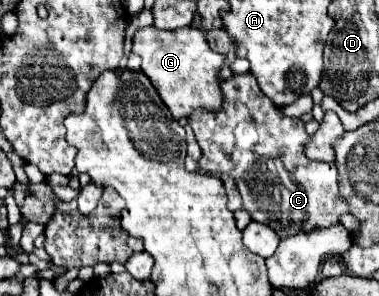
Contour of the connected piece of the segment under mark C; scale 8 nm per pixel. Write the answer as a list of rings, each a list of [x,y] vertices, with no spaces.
[[[251,73],[233,75],[219,87],[223,91],[221,109],[197,109],[189,117],[203,149],[197,161],[199,169],[213,175],[231,175],[241,191],[243,207],[257,223],[271,225],[281,239],[301,229],[311,231],[337,223],[337,217],[347,213],[347,203],[337,193],[337,169],[335,163],[319,163],[303,155],[309,137],[305,123],[283,115],[269,97],[263,97]]]

